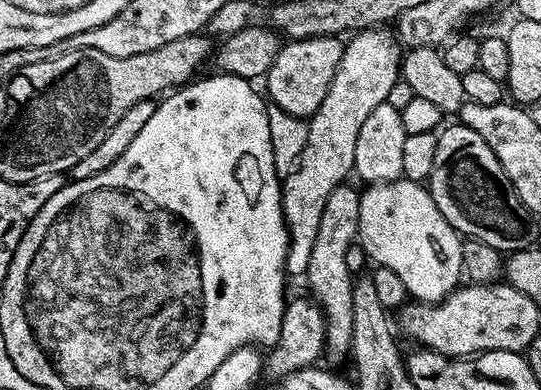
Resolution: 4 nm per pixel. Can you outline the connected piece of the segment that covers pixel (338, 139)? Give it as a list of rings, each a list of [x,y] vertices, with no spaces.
[[[385,27],[365,28],[362,32],[353,33],[350,41],[345,41],[340,66],[336,66],[336,78],[332,78],[332,86],[328,86],[328,94],[324,94],[320,110],[309,117],[307,145],[298,158],[294,172],[281,181],[282,213],[290,239],[286,271],[291,277],[305,277],[328,194],[332,194],[338,184],[347,183],[349,176],[346,175],[354,172],[360,126],[364,126],[368,114],[372,114],[376,106],[387,103],[392,86],[400,81],[404,52],[397,35],[386,31],[390,30]]]

